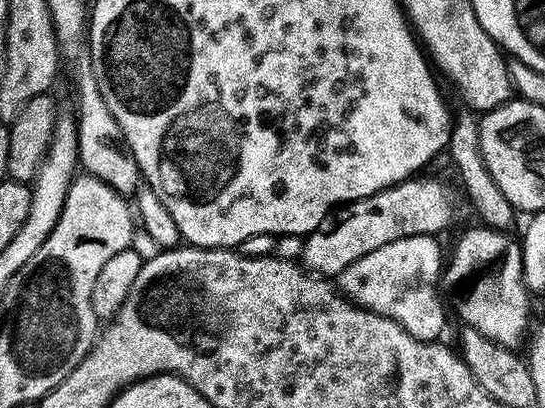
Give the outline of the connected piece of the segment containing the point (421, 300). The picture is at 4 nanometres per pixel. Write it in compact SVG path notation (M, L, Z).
M415 235L383 243L339 274L345 295L365 309L395 319L412 337L435 341L445 329L445 301L441 298L441 245L436 236Z

